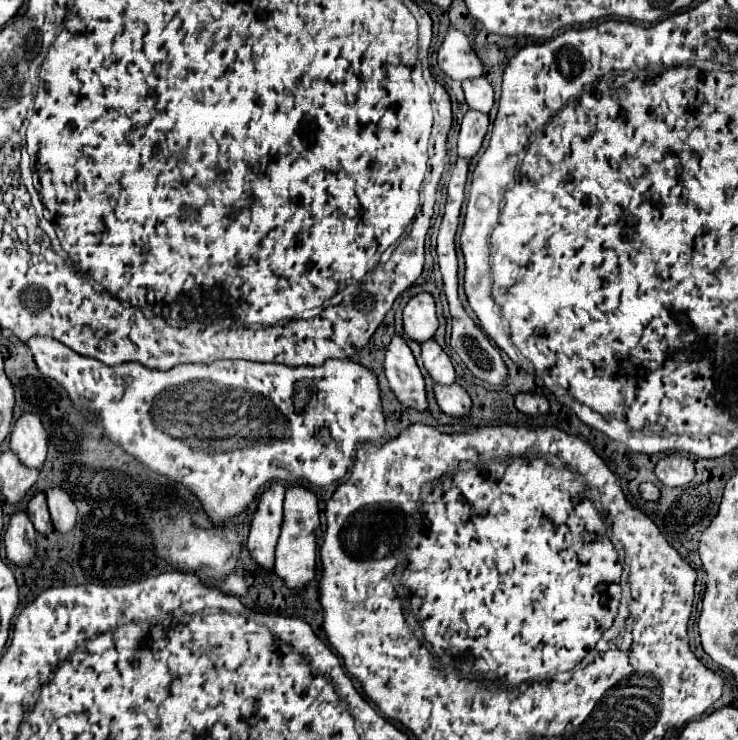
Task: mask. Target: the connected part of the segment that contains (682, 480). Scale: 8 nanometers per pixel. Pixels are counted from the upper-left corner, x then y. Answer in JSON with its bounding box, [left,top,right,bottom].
[655,453,695,487]

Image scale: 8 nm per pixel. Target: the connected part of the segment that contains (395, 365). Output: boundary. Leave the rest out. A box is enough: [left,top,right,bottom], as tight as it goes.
[385,335,427,411]

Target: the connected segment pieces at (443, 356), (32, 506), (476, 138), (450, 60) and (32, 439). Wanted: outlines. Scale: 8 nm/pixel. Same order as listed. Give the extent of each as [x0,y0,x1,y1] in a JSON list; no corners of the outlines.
[[421,339,455,385],[27,493,53,533],[459,109,489,159],[437,27,483,81],[11,413,47,469]]

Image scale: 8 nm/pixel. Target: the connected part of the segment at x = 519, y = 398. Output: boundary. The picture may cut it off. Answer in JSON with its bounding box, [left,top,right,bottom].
[515,393,549,415]

